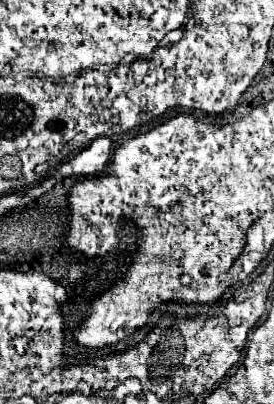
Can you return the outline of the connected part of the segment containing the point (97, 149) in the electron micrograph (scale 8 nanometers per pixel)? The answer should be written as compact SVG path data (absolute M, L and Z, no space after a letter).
M95 138L81 154L77 154L75 158L60 167L63 170L63 177L71 177L71 174L75 174L75 176L93 176L93 174L99 174L99 172L103 172L107 168L109 154L111 154L111 140L109 138Z

